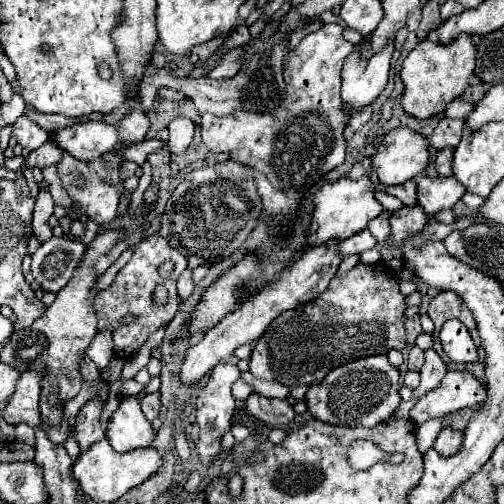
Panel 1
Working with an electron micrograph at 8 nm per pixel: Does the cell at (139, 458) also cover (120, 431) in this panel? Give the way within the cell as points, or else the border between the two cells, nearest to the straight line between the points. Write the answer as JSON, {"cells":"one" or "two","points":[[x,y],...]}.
{"cells":"two","points":[[105,439],[110,442],[112,449],[115,449],[120,453],[151,446]]}

